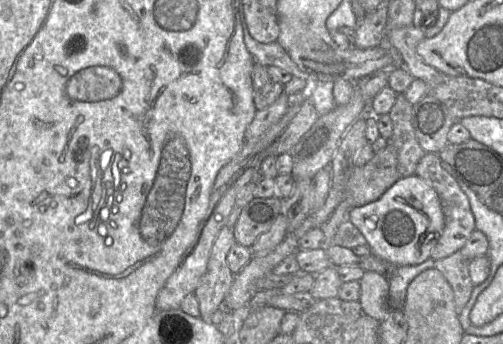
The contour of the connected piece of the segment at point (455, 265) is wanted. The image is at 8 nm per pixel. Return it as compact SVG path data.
M457 251L445 258L435 260L433 266L450 284L454 295L455 311L458 315L469 301L474 287L469 275L469 260L461 251Z

